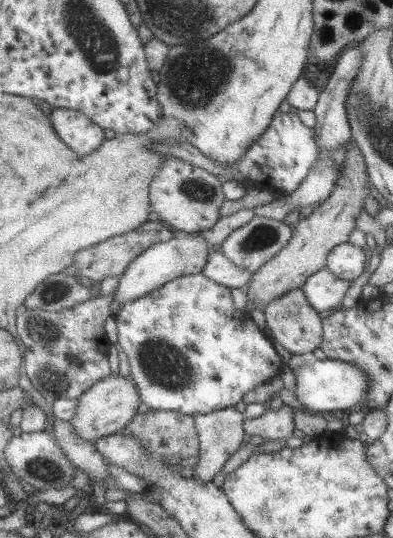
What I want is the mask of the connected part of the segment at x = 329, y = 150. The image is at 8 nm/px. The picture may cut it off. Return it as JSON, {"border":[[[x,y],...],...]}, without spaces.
{"border":[[[358,43],[352,44],[342,50],[335,68],[328,78],[326,89],[320,91],[316,105],[311,109],[315,115],[315,125],[312,131],[317,145],[316,161],[308,170],[304,179],[299,183],[299,186],[291,194],[286,194],[286,200],[279,200],[279,195],[275,196],[271,202],[253,207],[254,215],[282,221],[284,216],[294,209],[298,210],[301,206],[321,204],[328,197],[328,194],[331,193],[335,180],[338,177],[338,147],[351,139],[350,126],[346,115],[345,97],[348,94],[350,82],[352,82],[358,71],[360,71],[362,58],[363,53]]]}

